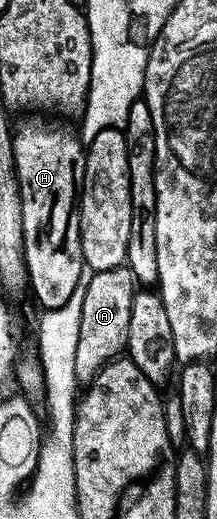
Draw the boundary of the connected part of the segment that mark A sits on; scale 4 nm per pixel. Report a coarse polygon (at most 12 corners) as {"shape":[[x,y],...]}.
{"shape":[[126,266],[94,272],[82,303],[80,382],[125,351],[138,285]]}

